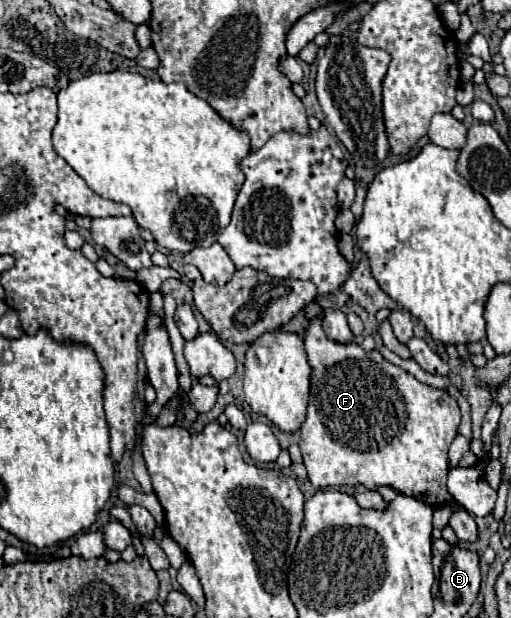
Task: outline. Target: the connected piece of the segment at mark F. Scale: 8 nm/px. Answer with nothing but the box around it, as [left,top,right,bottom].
[300,314,460,506]

